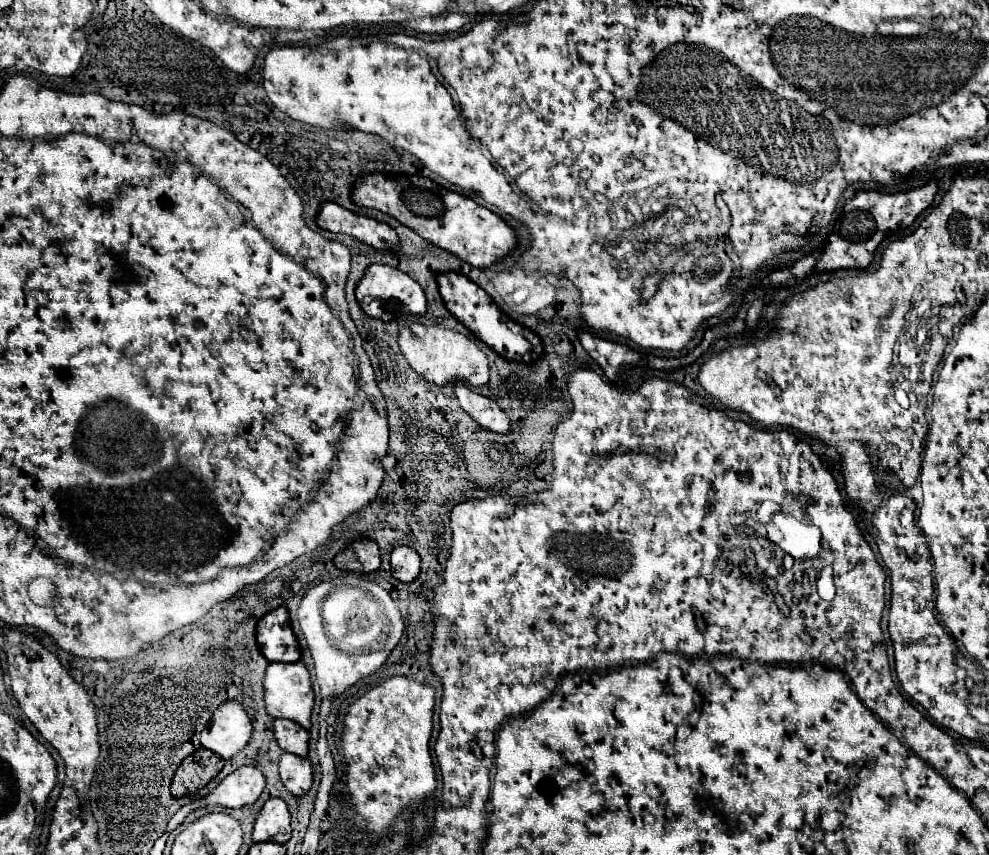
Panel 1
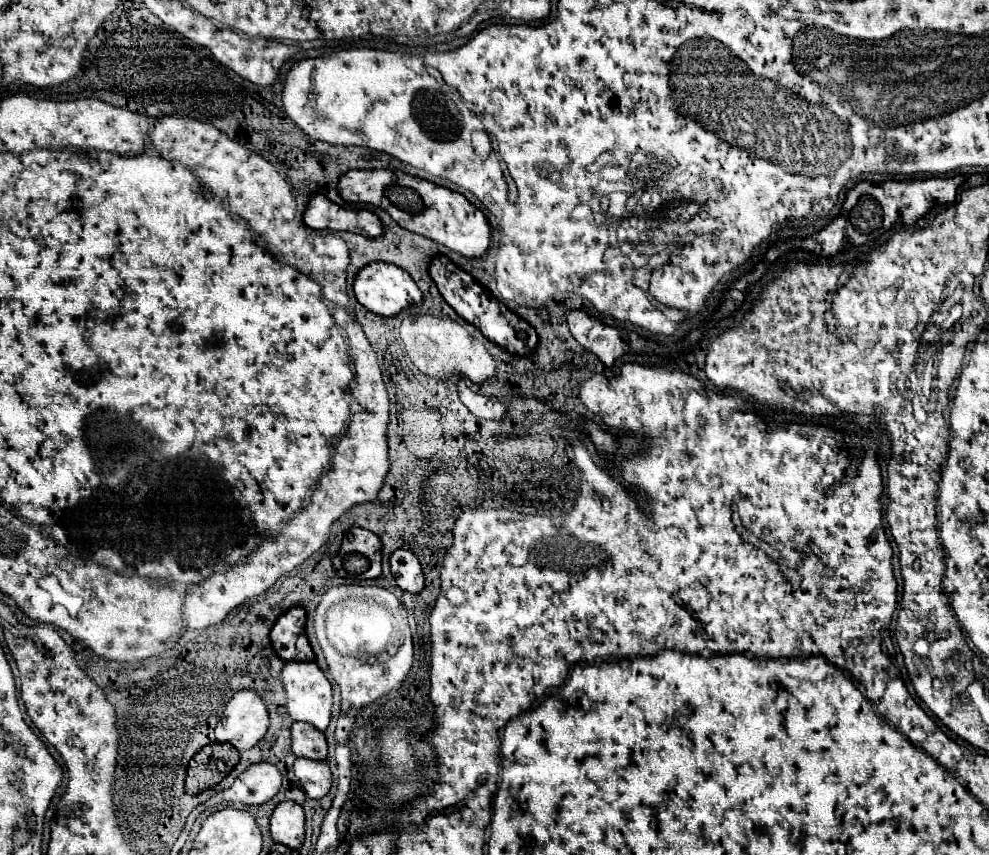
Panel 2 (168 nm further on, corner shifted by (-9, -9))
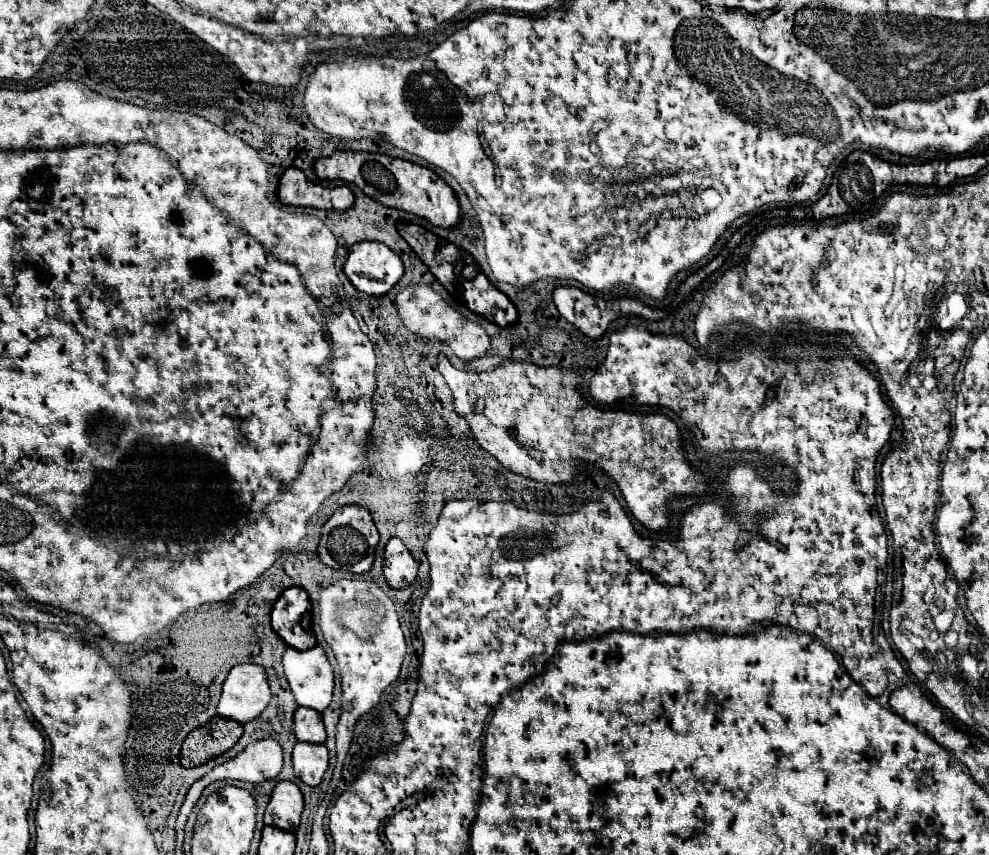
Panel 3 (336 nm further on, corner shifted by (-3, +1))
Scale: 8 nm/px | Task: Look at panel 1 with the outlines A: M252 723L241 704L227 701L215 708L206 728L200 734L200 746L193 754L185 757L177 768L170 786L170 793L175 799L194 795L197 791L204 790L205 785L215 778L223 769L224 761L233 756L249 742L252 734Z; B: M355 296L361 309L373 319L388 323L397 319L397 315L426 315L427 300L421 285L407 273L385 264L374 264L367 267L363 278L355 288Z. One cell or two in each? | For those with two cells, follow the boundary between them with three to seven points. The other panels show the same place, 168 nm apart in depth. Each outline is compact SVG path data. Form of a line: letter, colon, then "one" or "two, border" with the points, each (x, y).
A: two, border (200, 746), (218, 754), (224, 760)
B: one

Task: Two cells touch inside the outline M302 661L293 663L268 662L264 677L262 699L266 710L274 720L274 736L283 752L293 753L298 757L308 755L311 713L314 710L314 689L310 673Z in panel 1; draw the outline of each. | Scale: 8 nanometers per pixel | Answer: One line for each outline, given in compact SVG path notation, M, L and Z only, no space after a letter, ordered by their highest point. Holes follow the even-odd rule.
M302 661L293 663L268 662L264 677L262 699L266 710L273 720L283 718L298 723L308 730L311 727L311 713L314 710L314 689L312 689L310 673Z
M275 719L274 720L274 736L283 752L293 753L298 757L308 755L309 733L308 730L300 727L298 723L290 719Z

